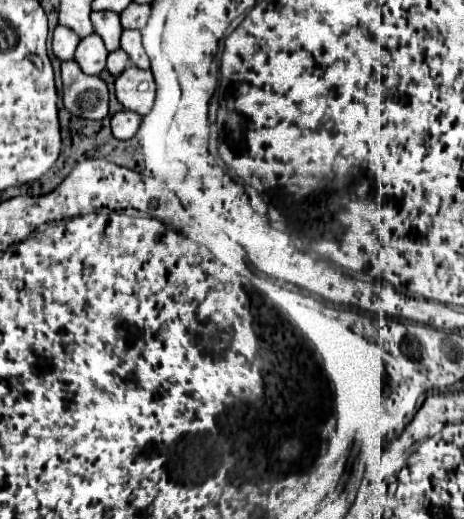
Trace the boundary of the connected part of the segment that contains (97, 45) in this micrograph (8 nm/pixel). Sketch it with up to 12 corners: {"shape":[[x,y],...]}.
{"shape":[[92,33],[80,41],[74,61],[86,75],[106,67],[108,51]]}

